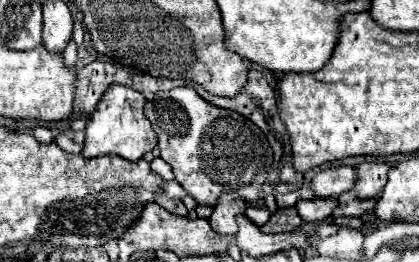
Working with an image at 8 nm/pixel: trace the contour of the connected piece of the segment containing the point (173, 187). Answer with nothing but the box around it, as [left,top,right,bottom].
[162,180,186,200]

